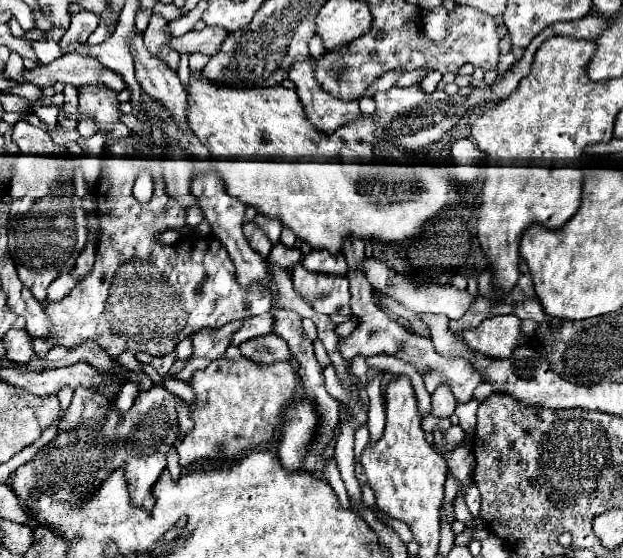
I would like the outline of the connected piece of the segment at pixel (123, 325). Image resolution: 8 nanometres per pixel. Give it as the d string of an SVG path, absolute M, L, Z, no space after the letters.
M107 157L101 161L101 175L99 175L99 181L93 185L93 195L95 195L95 201L97 201L97 209L95 209L95 215L99 219L99 247L97 247L97 255L95 255L95 265L91 269L89 275L85 275L73 289L67 297L63 297L61 301L57 303L49 303L45 313L47 317L51 319L53 323L53 333L49 337L49 343L55 345L55 339L59 345L63 347L73 347L77 345L79 341L83 339L93 339L97 341L111 357L119 357L123 351L131 351L131 353L149 353L149 355L167 355L173 351L173 347L183 341L183 337L189 337L201 329L207 329L207 327L213 327L213 329L219 329L223 327L225 323L231 323L231 321L237 321L237 319L245 319L247 315L259 315L259 313L267 313L269 307L271 307L271 295L251 295L249 289L245 287L239 287L237 279L235 279L235 267L233 267L233 261L229 259L227 255L227 249L211 235L207 237L187 237L187 239L179 239L177 243L173 245L161 245L157 241L157 235L167 231L167 229L181 229L183 223L185 223L185 209L179 207L179 203L175 203L175 199L171 199L165 191L165 183L161 177L155 177L155 189L153 189L153 197L149 203L139 203L135 197L133 197L133 181L137 177L137 171L139 171L139 159L123 159L123 157Z

